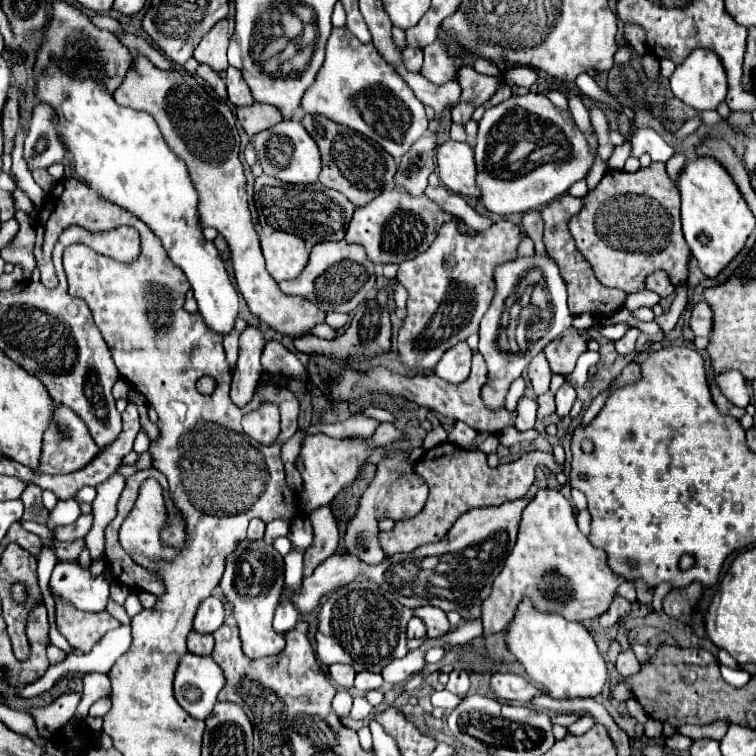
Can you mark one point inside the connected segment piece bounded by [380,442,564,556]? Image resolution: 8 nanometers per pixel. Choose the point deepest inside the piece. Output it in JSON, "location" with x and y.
{"location":[459,480]}

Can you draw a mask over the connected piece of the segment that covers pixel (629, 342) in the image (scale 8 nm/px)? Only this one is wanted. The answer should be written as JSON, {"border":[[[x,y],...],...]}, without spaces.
{"border":[[[630,328],[618,342],[616,342],[616,352],[626,356],[626,354],[632,354],[634,352],[634,342],[640,335],[640,330],[637,328]]]}

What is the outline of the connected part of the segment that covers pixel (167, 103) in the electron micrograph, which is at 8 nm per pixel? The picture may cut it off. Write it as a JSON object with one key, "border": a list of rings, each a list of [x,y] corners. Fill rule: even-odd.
{"border":[[[146,56],[134,58],[132,70],[114,92],[114,100],[120,106],[148,112],[156,120],[172,152],[176,152],[176,156],[186,162],[192,184],[198,192],[200,224],[216,228],[228,240],[236,284],[240,294],[246,298],[250,312],[266,322],[272,330],[290,338],[300,338],[308,334],[308,330],[312,330],[316,324],[322,324],[326,318],[322,310],[318,310],[306,298],[282,294],[278,290],[278,284],[272,280],[272,276],[268,276],[268,270],[264,268],[258,234],[250,220],[246,202],[246,178],[242,162],[238,158],[240,136],[236,128],[236,116],[226,106],[226,102],[208,96],[190,74],[158,70]]]}

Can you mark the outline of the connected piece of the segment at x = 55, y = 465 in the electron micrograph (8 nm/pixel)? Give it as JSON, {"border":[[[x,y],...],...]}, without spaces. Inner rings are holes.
{"border":[[[56,404],[52,418],[48,422],[48,428],[44,432],[44,440],[42,440],[42,454],[40,454],[40,464],[34,470],[36,474],[70,474],[76,472],[80,468],[84,468],[86,464],[90,464],[102,450],[94,444],[86,424],[82,422],[82,418],[72,412],[70,408]]]}

